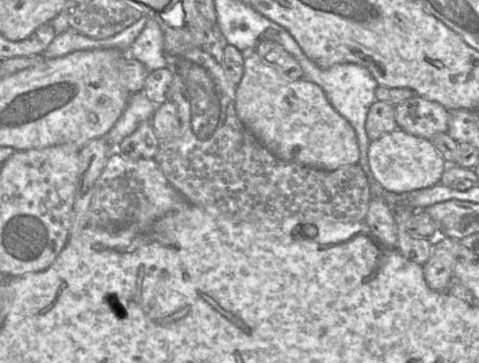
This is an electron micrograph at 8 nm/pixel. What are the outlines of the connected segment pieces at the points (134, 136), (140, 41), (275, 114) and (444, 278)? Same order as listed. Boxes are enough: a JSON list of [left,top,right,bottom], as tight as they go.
[[114,120,159,158],[125,17,165,72],[235,49,360,171],[423,237,458,292]]

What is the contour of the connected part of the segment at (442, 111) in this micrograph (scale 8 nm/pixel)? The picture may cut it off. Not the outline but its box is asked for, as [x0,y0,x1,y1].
[395,95,449,140]

